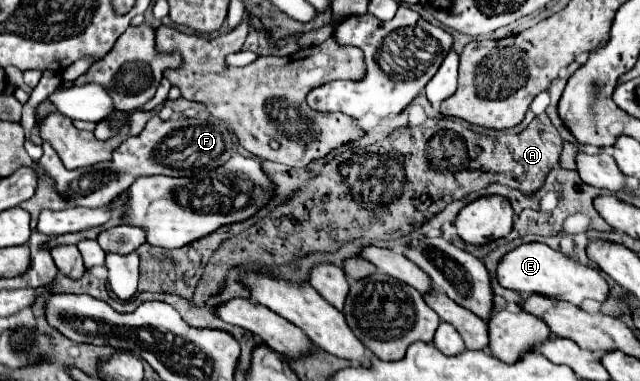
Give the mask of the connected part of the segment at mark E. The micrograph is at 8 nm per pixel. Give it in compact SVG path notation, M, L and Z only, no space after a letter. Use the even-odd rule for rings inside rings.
M522 243L520 247L508 251L496 267L496 279L502 287L514 289L522 297L538 293L538 295L570 301L572 305L580 305L584 299L604 301L608 295L608 285L594 267L580 265L570 257L550 249L544 243Z

